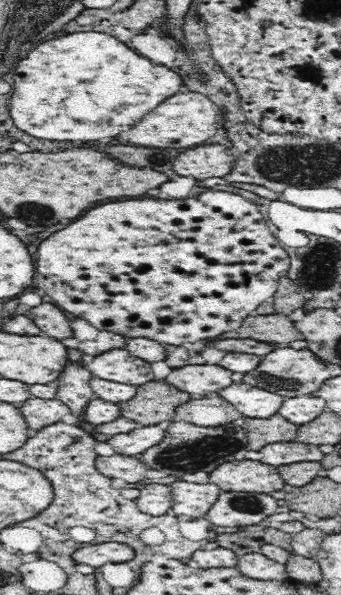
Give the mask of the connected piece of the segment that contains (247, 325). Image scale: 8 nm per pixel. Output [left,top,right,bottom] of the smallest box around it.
[214,312,304,346]

